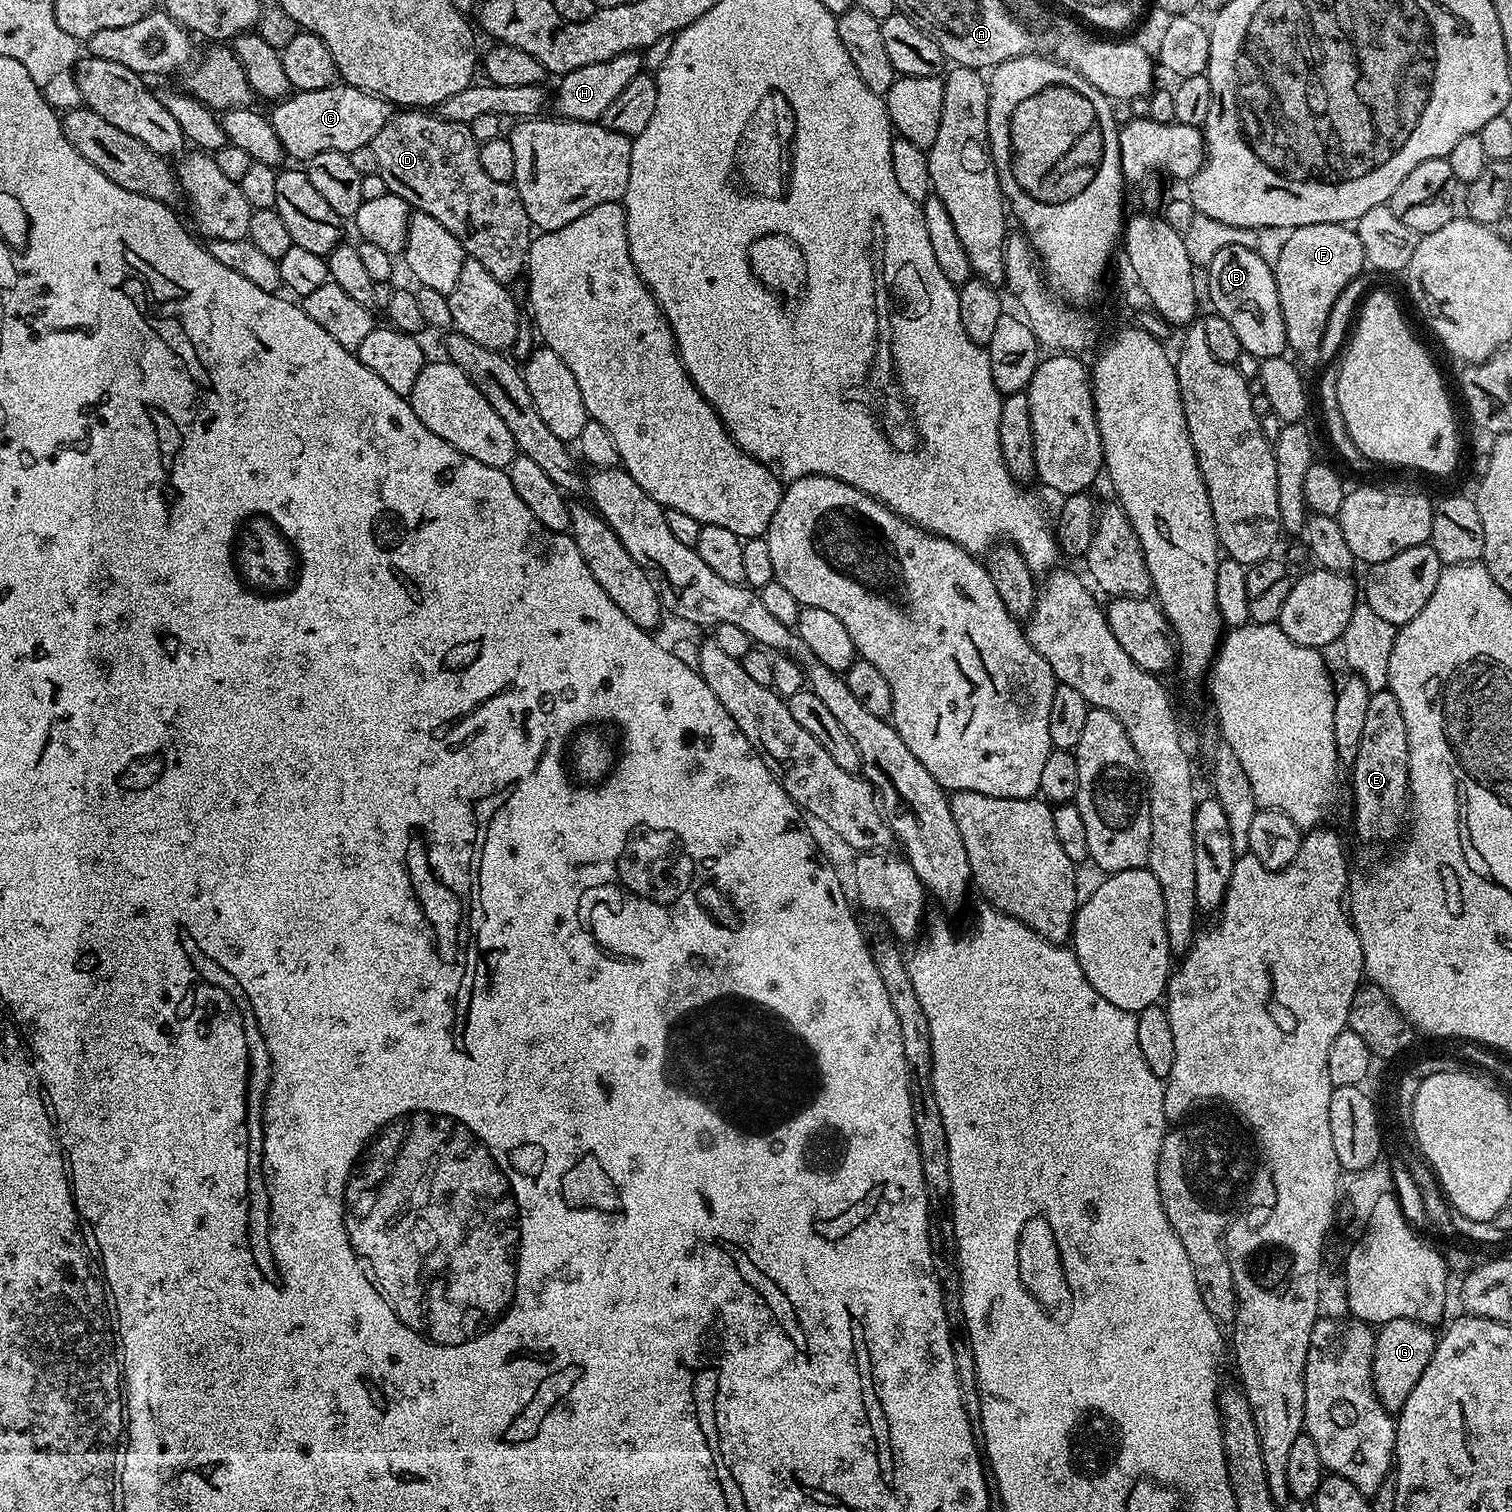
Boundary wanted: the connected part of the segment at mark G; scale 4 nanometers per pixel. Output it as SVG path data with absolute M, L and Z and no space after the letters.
M1397 1315L1384 1325L1379 1325L1376 1332L1376 1345L1372 1355L1372 1389L1380 1399L1380 1404L1389 1414L1398 1414L1410 1398L1410 1390L1418 1386L1422 1370L1430 1366L1430 1358L1436 1349L1437 1333L1427 1324L1419 1324Z

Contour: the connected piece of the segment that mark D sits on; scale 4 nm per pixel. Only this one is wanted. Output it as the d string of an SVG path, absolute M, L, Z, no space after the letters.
M400 110L389 115L386 126L378 130L371 146L378 157L378 172L386 182L390 192L405 200L409 209L430 214L464 247L467 259L482 262L482 267L489 274L498 278L506 286L512 286L516 279L521 279L528 262L528 248L534 239L534 229L522 206L515 183L494 182L482 170L478 162L480 145L466 124L440 119L439 115L429 114L424 110Z

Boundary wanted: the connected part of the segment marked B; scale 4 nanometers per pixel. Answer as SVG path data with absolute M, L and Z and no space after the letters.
M1237 244L1219 248L1206 265L1208 296L1212 299L1211 307L1226 318L1234 334L1238 334L1238 342L1242 342L1244 352L1260 360L1269 360L1272 356L1285 355L1288 339L1278 300L1276 273L1273 265L1269 261L1267 264L1256 250L1252 246Z

